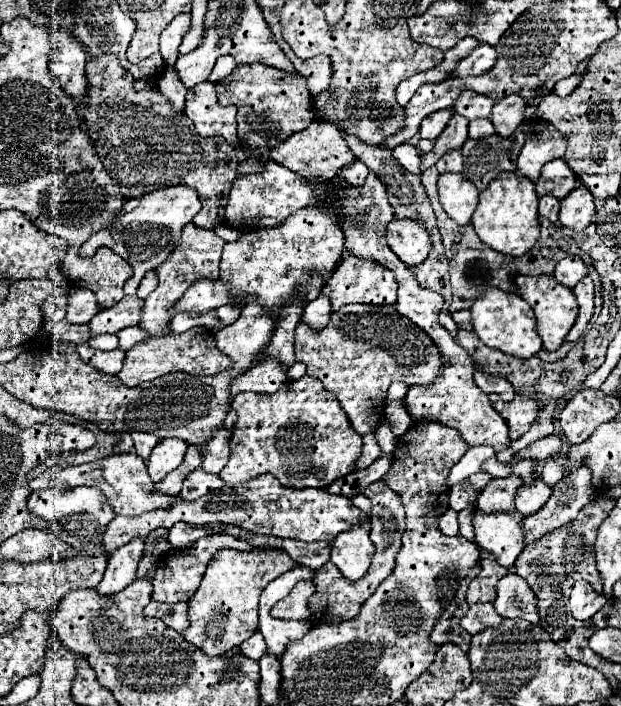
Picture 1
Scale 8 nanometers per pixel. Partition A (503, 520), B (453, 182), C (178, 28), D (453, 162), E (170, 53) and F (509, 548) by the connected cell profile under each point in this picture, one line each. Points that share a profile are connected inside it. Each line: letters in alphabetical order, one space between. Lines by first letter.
A F
B
C E
D

